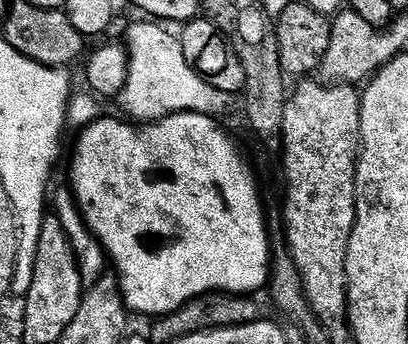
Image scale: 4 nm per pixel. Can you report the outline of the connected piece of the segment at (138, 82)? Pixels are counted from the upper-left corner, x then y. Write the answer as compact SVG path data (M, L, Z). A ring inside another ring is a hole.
M152 20L133 21L124 42L130 55L129 76L120 93L120 101L129 119L136 122L157 122L172 113L196 112L215 118L222 117L224 111L239 109L237 93L217 90L201 73L195 71L184 55L181 39Z

